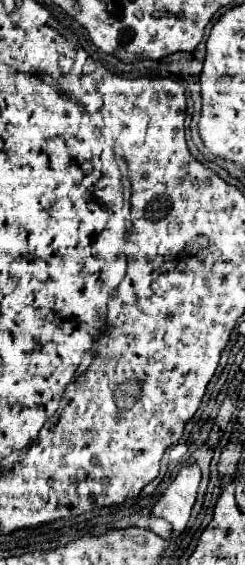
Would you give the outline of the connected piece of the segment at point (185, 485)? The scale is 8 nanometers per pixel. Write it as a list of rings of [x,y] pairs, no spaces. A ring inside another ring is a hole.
[[[197,464],[183,466],[173,484],[167,488],[167,492],[161,496],[167,504],[167,518],[171,524],[171,540],[175,540],[187,526],[187,520],[191,516],[191,508],[195,504],[197,486],[201,480],[201,470]]]

